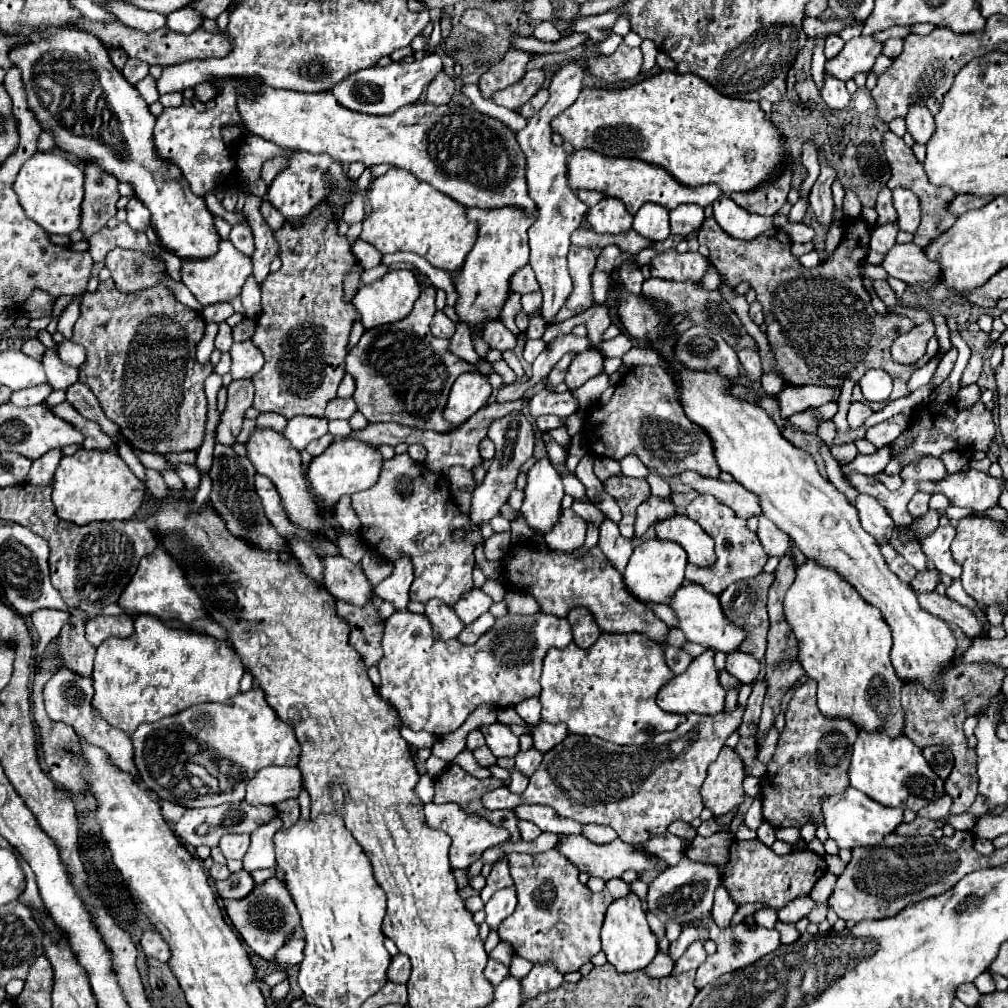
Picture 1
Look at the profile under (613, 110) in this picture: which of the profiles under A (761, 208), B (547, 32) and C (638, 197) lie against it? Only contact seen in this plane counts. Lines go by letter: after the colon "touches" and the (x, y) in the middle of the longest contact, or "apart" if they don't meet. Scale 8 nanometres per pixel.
A: touches (763, 183)
B: apart
C: touches (651, 164)

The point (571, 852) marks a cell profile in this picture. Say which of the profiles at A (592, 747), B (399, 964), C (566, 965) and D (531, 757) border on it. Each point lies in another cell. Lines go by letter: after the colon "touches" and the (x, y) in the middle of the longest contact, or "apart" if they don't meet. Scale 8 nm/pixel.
A: touches (626, 842)
B: apart
C: touches (568, 859)
D: apart

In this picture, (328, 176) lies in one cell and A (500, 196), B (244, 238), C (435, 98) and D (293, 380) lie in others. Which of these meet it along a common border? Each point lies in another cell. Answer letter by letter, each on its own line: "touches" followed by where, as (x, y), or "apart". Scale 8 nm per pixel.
A: touches (323, 153)
B: apart
C: apart
D: touches (311, 212)

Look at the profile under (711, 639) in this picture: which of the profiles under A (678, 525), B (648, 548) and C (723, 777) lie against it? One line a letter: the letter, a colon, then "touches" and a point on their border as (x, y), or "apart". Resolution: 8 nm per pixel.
A: apart
B: touches (675, 593)
C: apart

